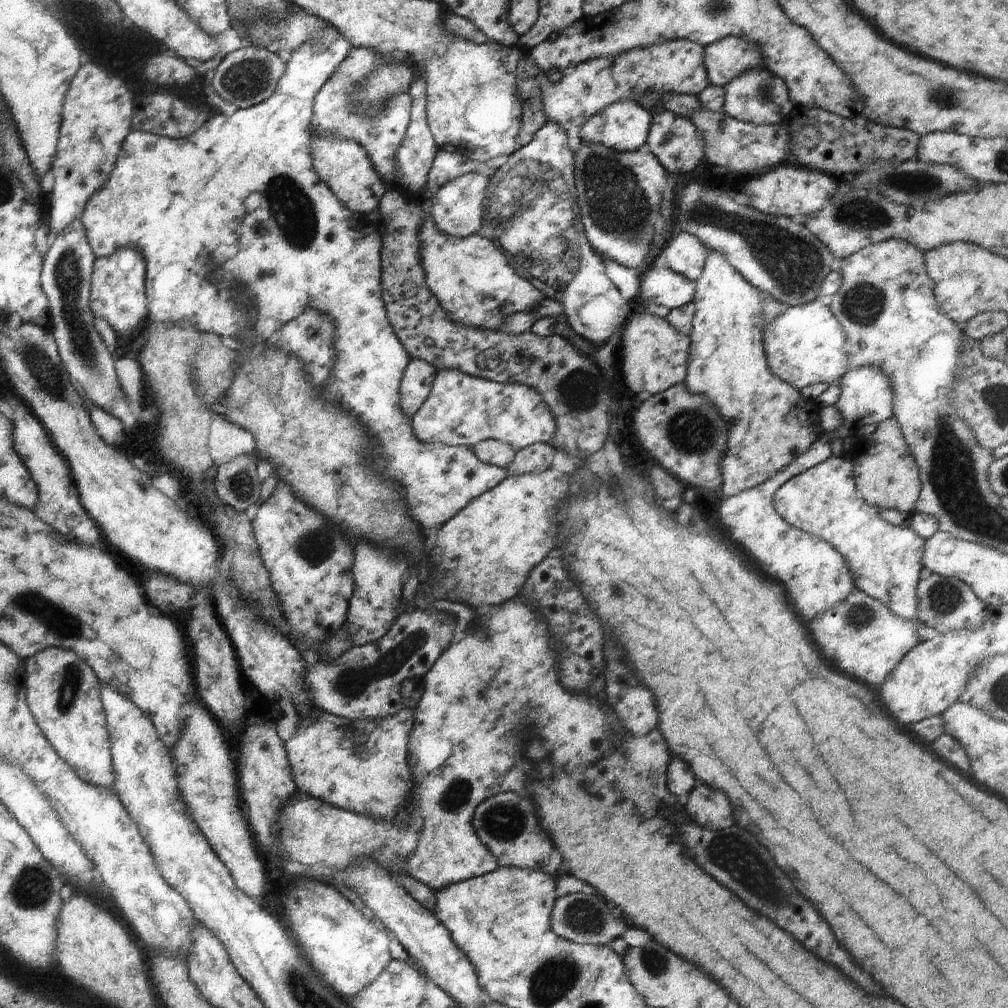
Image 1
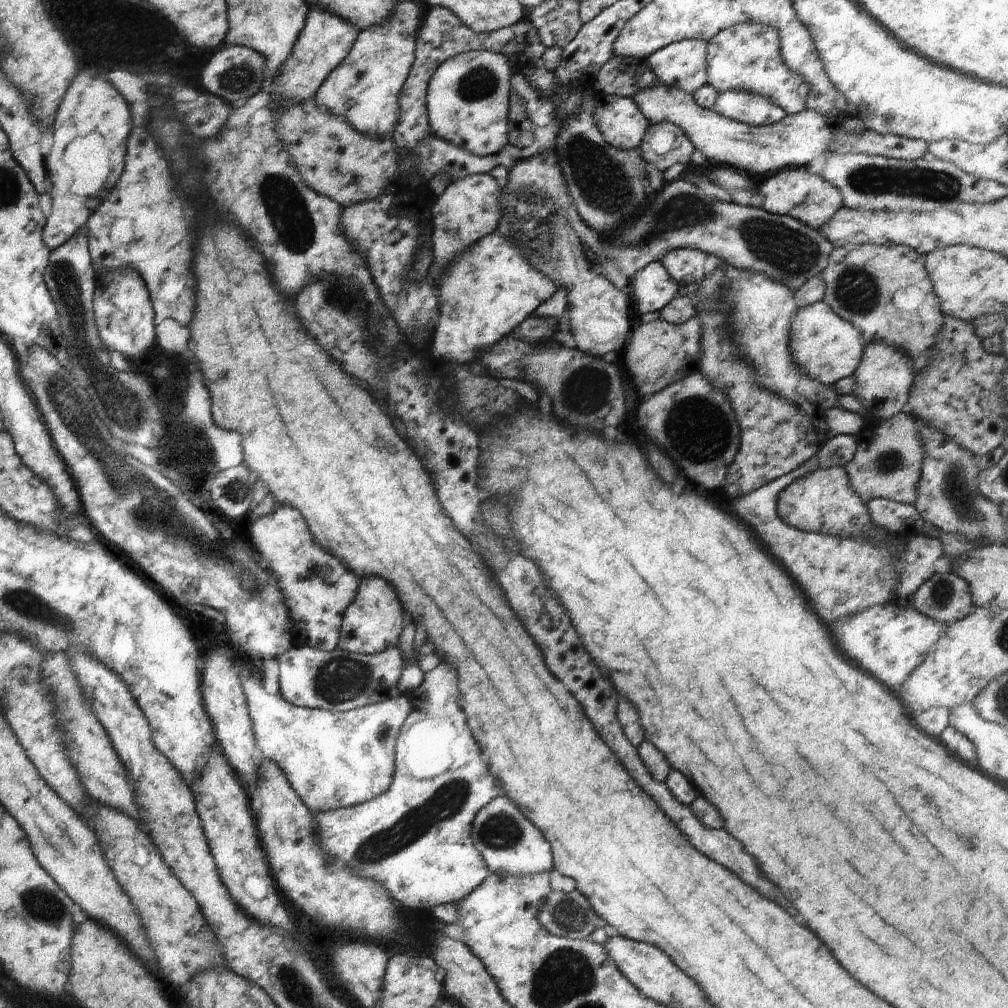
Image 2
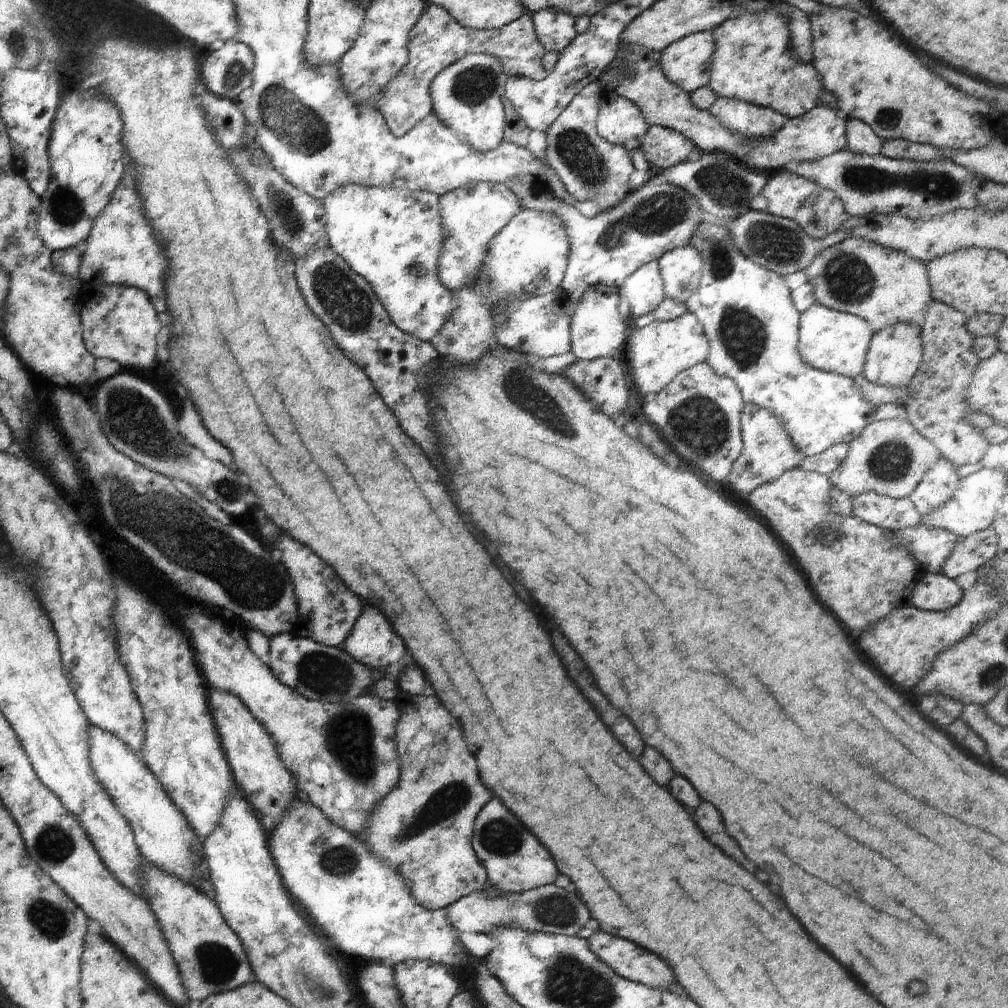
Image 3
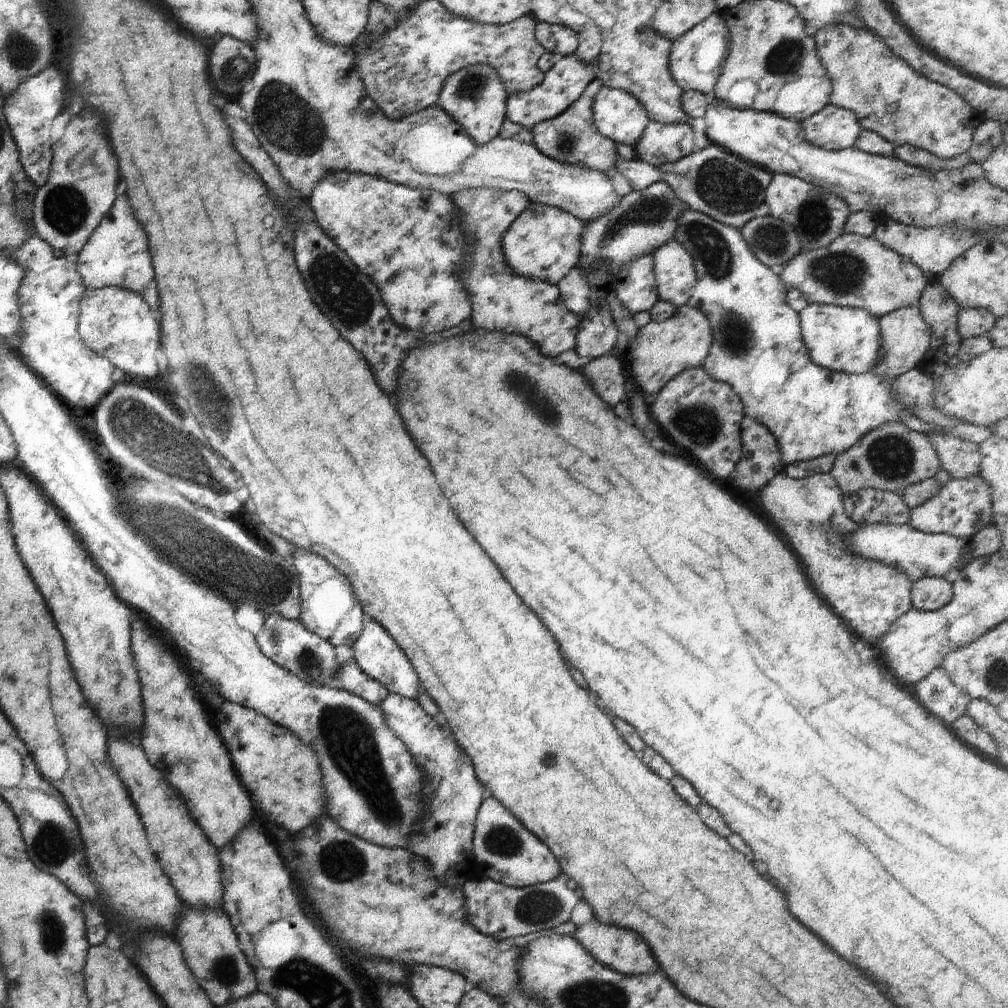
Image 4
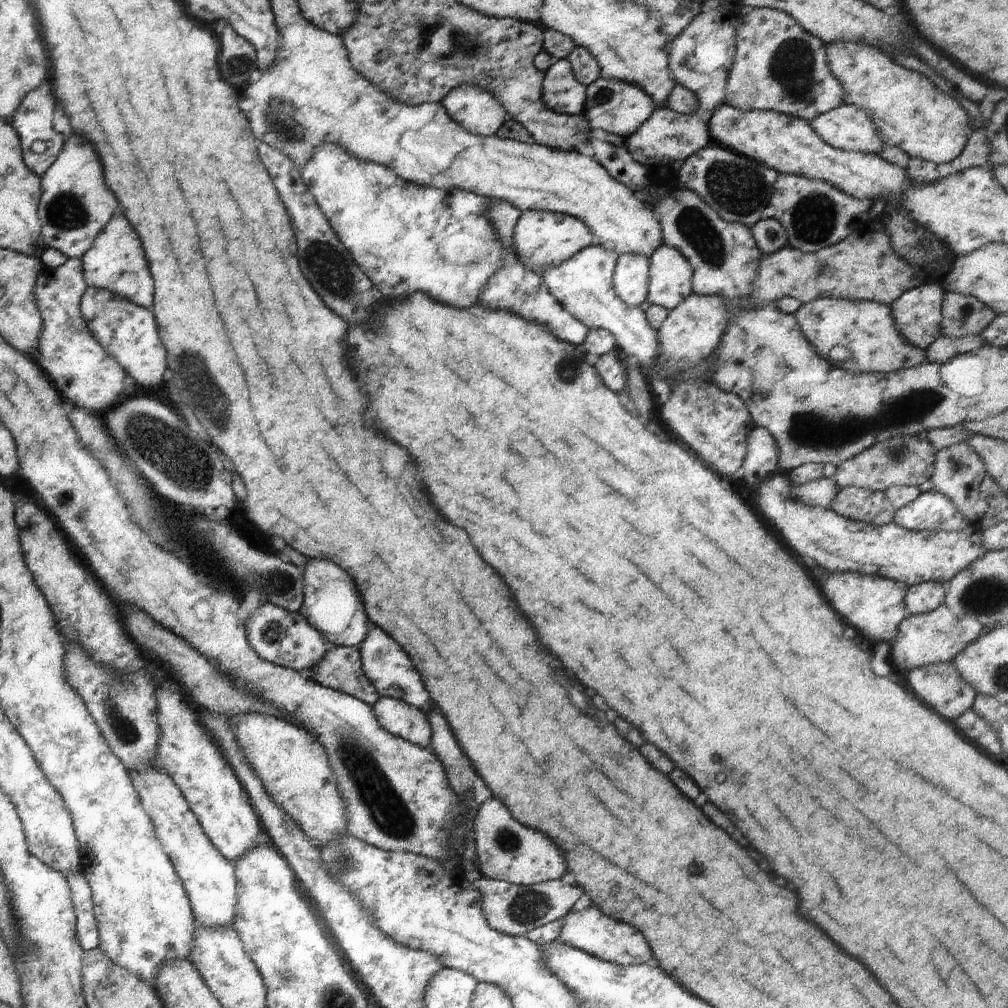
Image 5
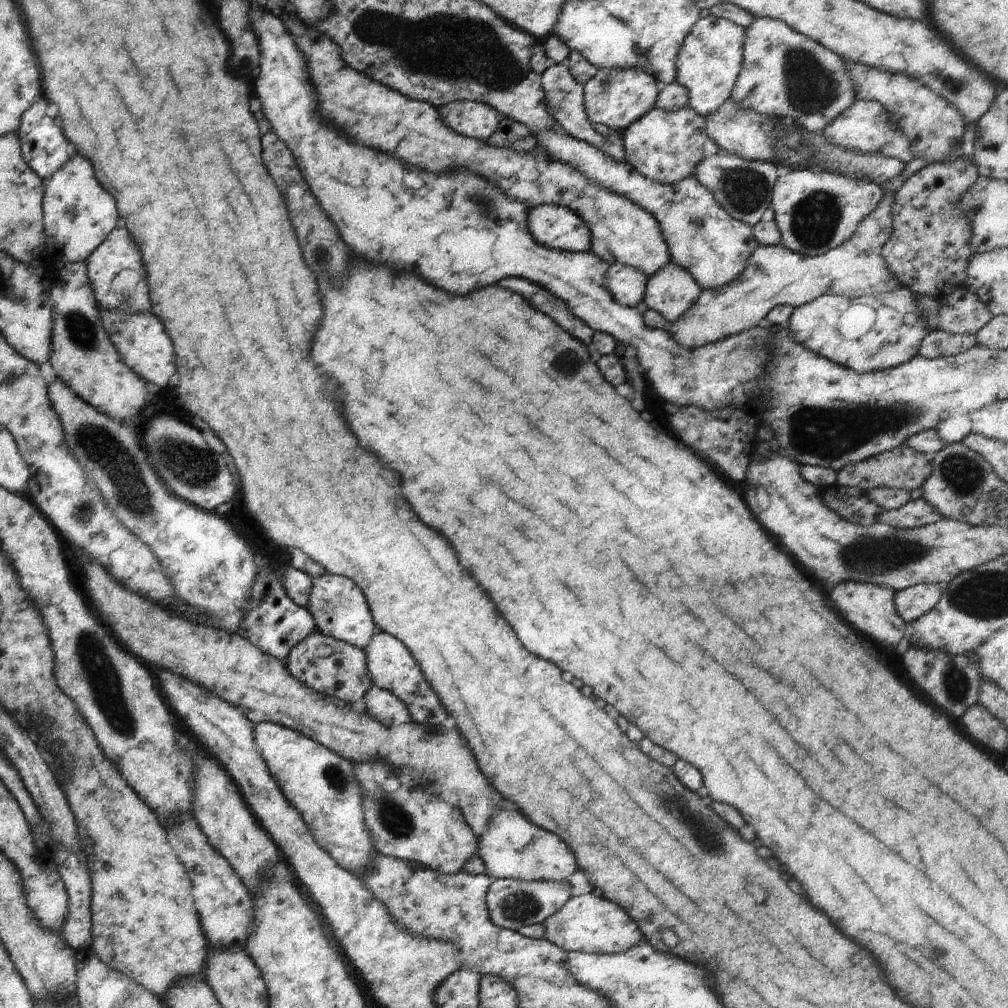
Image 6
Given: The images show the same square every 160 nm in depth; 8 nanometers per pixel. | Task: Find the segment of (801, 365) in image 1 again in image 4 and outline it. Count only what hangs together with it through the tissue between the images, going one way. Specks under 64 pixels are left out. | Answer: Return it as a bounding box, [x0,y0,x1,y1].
[798,303,878,373]

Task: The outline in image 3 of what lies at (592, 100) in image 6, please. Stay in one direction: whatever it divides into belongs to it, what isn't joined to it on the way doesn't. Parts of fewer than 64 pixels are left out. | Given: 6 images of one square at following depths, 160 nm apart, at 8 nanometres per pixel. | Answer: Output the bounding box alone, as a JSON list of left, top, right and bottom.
[596,91,648,152]

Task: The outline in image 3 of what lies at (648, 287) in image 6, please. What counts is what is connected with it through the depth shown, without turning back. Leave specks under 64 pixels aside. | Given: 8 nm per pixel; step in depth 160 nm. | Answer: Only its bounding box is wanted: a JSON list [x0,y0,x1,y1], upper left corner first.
[656,244,703,303]

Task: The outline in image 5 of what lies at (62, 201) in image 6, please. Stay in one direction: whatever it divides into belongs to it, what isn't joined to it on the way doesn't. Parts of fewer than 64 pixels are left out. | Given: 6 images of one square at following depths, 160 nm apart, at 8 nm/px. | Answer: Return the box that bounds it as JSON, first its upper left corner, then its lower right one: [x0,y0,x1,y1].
[37,134,117,259]

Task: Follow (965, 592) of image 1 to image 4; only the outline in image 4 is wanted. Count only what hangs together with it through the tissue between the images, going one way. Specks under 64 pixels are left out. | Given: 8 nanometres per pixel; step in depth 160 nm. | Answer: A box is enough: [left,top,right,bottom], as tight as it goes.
[910,577,952,610]

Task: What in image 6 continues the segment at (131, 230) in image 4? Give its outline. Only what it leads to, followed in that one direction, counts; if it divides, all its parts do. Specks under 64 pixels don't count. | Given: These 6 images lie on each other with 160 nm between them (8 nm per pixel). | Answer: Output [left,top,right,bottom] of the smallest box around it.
[84,228,149,313]

